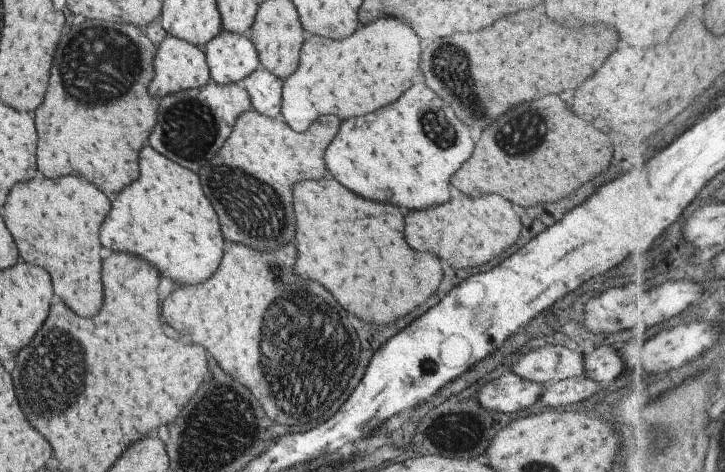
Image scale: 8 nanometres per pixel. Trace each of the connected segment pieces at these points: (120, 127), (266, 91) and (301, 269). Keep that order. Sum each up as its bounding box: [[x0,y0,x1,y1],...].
[[36,20,159,192],[239,66,283,119],[294,180,442,324]]

